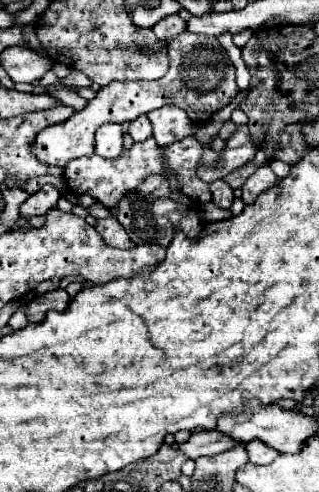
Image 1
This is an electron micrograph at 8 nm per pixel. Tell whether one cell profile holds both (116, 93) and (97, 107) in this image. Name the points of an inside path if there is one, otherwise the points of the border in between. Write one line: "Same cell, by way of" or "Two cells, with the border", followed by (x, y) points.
Same cell, by way of (108, 100)

